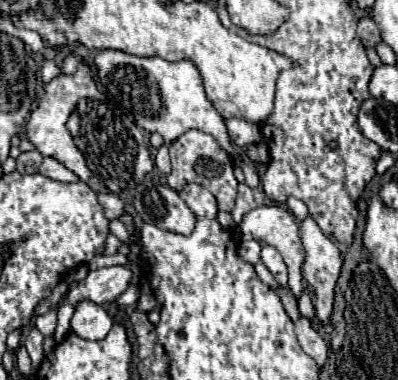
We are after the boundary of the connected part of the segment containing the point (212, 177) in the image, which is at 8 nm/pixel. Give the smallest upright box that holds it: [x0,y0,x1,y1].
[167,130,237,212]

